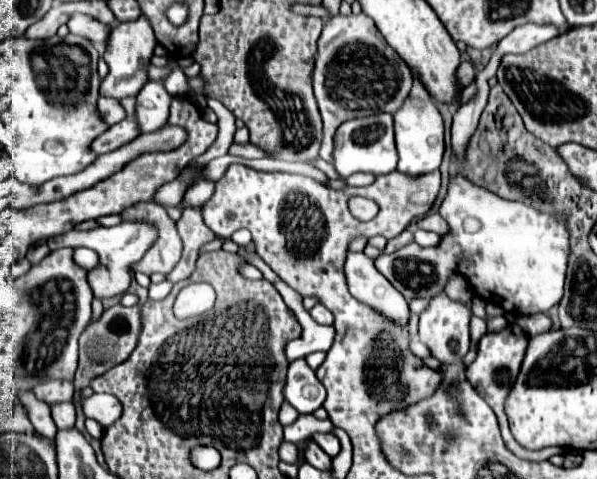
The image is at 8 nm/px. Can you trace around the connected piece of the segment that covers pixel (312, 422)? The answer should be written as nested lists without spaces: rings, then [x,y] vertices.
[[[299,415],[291,425],[285,427],[285,439],[291,443],[301,443],[303,439],[309,439],[313,433],[329,433],[333,429],[333,423],[329,419],[321,420],[313,415]]]

